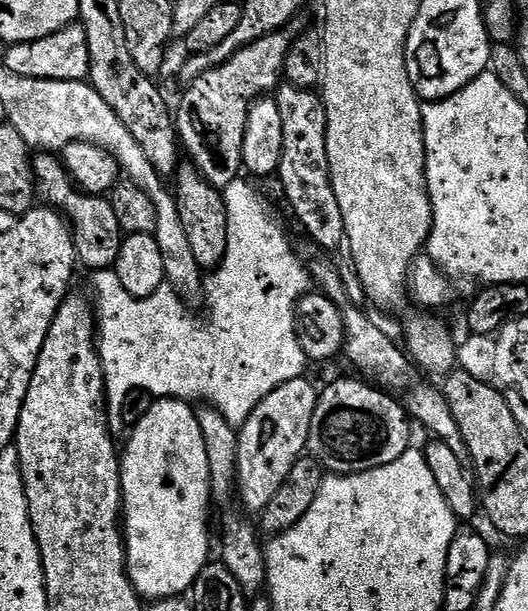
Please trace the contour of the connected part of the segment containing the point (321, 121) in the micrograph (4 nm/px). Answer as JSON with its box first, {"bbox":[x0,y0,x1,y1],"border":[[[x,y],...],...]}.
{"bbox":[274,84,345,250],"border":[[[283,84],[274,95],[275,103],[281,112],[281,164],[277,179],[283,185],[283,194],[291,205],[297,221],[303,230],[319,246],[327,250],[342,247],[345,242],[341,204],[333,192],[329,156],[327,155],[327,108],[318,93],[310,89]]]}

